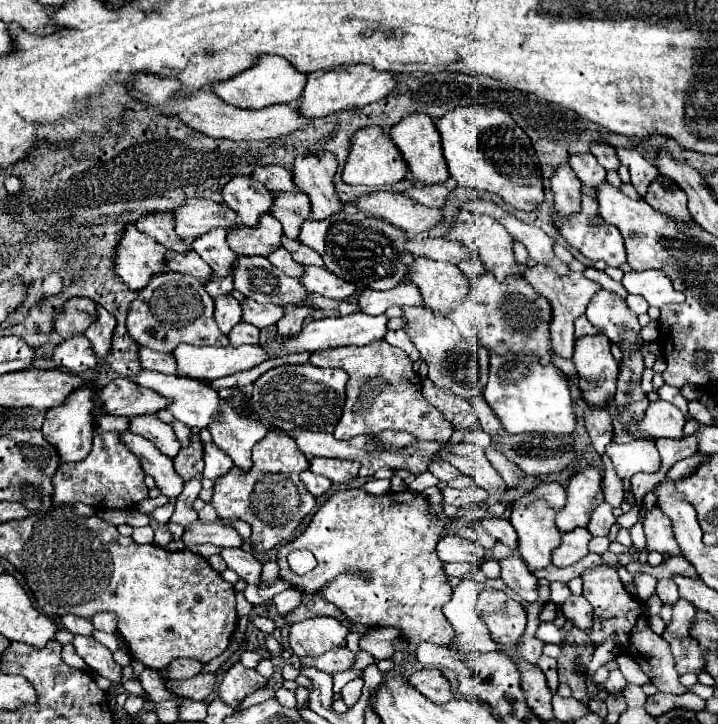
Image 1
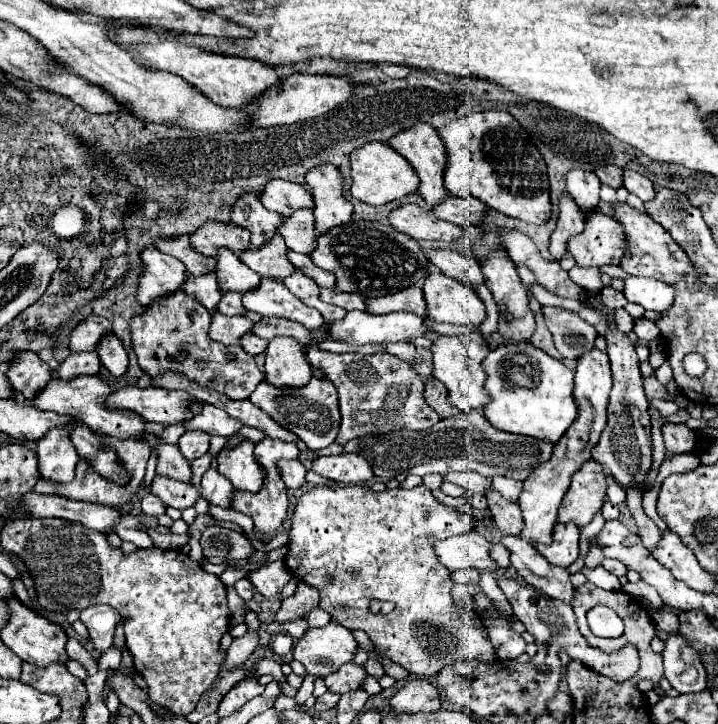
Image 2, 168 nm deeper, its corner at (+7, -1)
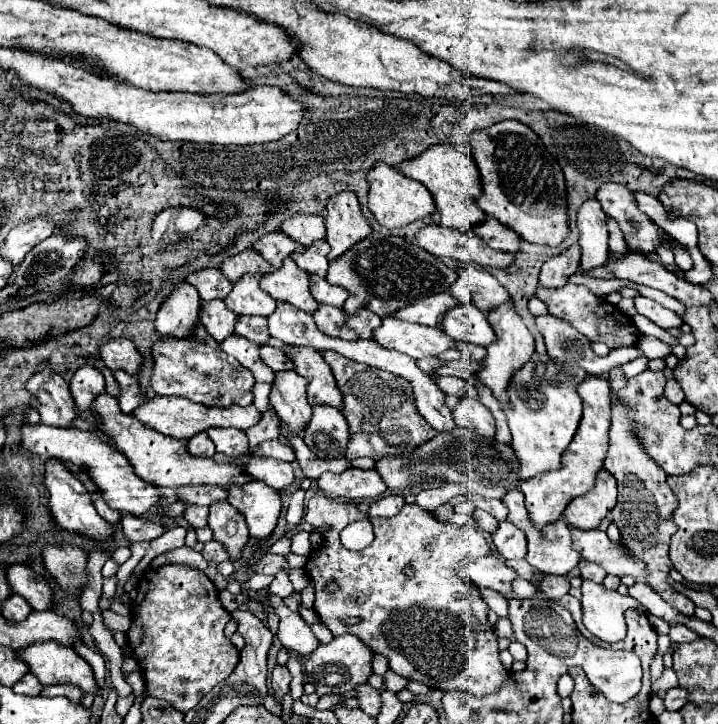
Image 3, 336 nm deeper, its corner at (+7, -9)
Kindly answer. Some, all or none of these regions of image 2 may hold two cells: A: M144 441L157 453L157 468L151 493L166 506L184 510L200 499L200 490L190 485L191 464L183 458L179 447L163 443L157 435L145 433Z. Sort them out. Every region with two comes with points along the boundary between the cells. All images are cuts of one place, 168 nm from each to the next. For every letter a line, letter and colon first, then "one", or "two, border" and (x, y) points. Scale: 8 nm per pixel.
A: two, border (157, 474), (173, 478), (189, 483)

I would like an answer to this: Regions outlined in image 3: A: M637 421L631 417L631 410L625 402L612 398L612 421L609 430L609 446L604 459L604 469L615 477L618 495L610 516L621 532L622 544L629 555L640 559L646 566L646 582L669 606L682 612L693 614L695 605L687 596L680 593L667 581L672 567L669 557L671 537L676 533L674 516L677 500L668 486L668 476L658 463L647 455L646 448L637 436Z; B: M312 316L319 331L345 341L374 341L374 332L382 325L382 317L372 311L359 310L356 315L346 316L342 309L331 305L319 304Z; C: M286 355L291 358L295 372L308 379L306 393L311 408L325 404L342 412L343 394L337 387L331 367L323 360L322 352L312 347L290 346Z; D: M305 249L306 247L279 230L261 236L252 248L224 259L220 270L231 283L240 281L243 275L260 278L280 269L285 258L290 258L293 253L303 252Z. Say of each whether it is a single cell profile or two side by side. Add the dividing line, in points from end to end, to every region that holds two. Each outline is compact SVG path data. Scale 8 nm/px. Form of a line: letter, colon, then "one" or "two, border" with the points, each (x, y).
A: one
B: two, border (346, 316), (346, 324), (360, 338)
C: one
D: two, border (251, 248), (254, 248), (274, 269)

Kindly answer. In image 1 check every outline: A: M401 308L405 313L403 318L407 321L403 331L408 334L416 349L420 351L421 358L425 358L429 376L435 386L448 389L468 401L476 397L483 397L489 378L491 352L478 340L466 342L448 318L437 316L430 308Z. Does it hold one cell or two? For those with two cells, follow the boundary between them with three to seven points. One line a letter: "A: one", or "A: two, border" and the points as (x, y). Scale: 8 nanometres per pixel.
A: one

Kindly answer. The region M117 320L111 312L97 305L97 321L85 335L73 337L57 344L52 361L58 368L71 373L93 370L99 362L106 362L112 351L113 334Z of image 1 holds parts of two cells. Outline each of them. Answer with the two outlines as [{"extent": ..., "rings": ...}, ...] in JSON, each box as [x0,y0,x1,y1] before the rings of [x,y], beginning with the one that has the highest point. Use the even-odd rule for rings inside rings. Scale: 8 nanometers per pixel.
[{"extent":[86,305,117,362],"rings":[[[97,305],[97,321],[86,330],[86,338],[92,343],[94,353],[100,362],[106,362],[112,351],[113,334],[117,320],[111,312]]]},{"extent":[52,335,100,373],"rings":[[[86,335],[64,340],[53,349],[52,361],[58,368],[67,372],[80,373],[93,370],[100,362]]]}]

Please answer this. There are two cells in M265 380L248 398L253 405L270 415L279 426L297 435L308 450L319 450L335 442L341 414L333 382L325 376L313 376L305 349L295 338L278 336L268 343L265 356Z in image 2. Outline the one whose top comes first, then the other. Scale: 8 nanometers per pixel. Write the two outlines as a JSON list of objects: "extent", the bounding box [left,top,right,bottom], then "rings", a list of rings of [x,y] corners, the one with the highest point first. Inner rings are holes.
[{"extent":[264,336,313,387],"rings":[[[288,336],[269,341],[264,368],[265,380],[276,387],[301,387],[313,376],[305,349]]]},{"extent":[248,376,341,450],"rings":[[[311,376],[306,385],[291,388],[272,386],[263,380],[248,399],[258,409],[270,415],[279,426],[297,435],[308,450],[323,449],[335,442],[341,419],[338,394],[333,382],[325,376]]]}]

